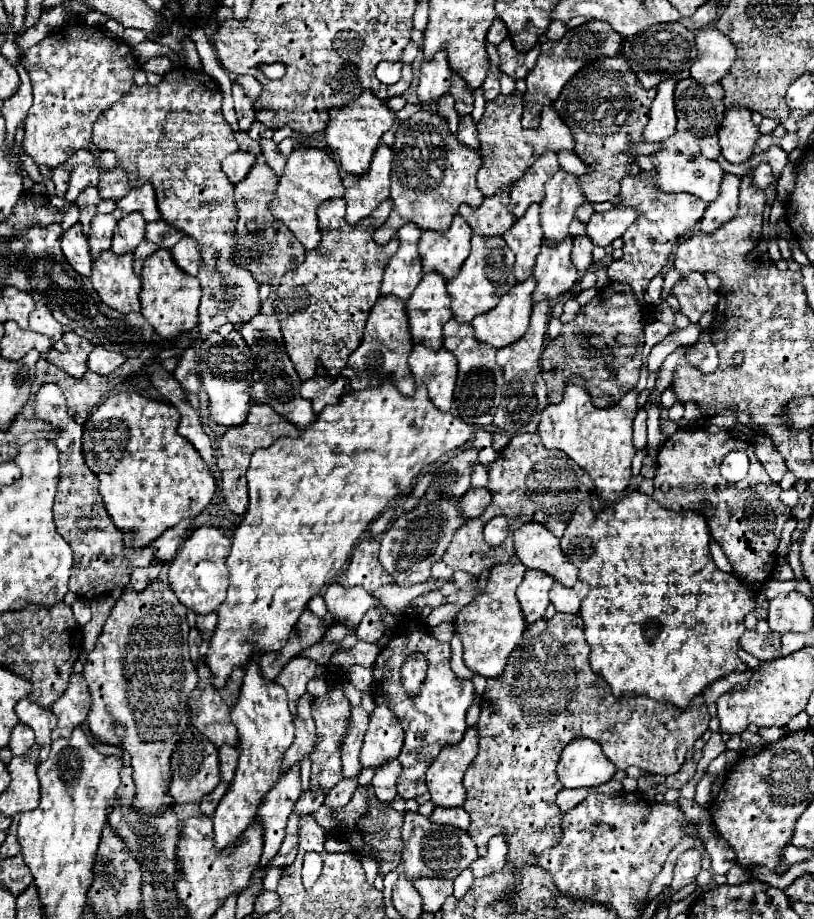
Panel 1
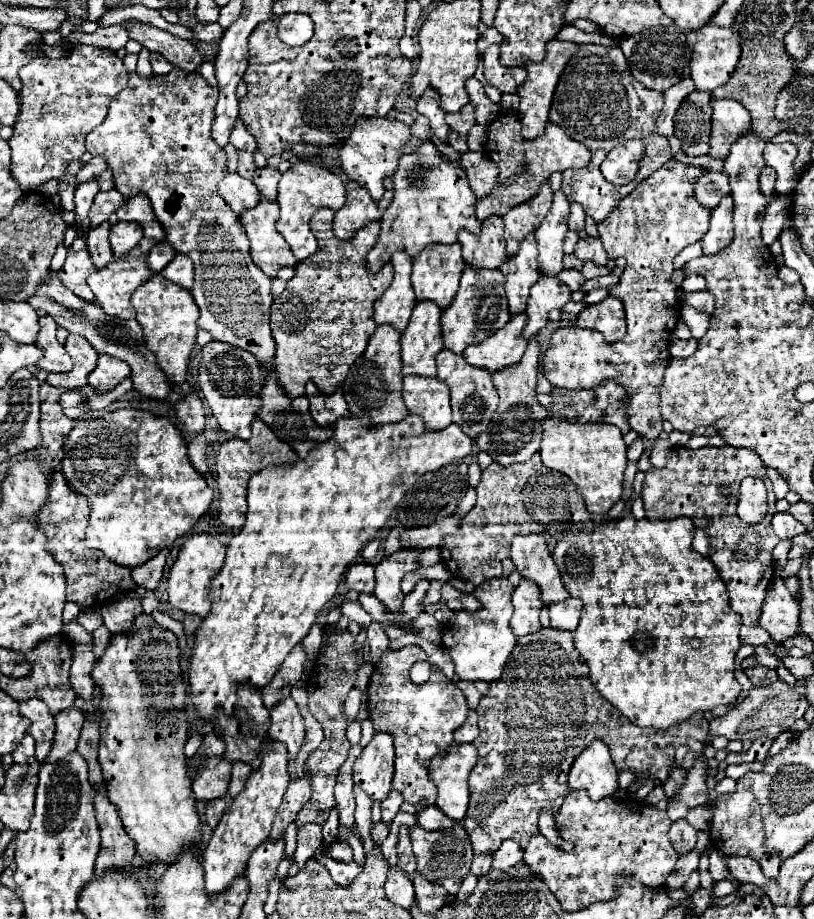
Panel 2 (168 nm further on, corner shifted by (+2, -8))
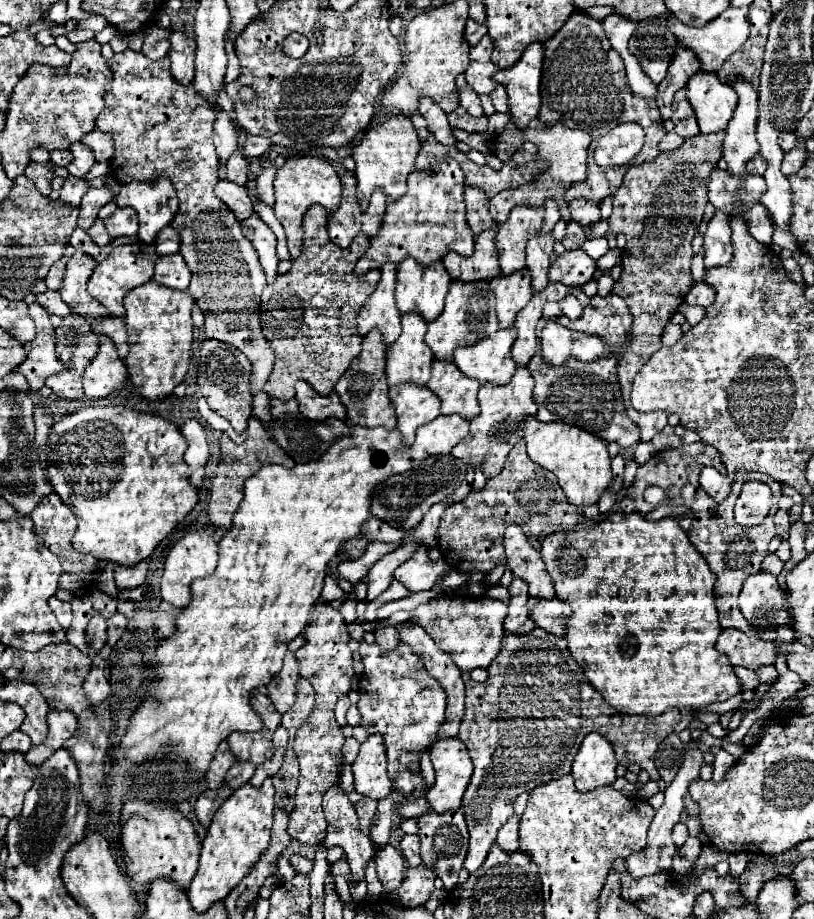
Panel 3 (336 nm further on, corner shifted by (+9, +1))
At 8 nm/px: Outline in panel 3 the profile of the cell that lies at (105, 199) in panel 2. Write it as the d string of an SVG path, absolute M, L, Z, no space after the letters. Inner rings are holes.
M91 186L89 192L81 200L81 206L79 206L79 228L89 230L89 226L93 224L93 220L99 214L99 208L111 200L113 200L113 190L109 190L107 186L103 186L103 188Z

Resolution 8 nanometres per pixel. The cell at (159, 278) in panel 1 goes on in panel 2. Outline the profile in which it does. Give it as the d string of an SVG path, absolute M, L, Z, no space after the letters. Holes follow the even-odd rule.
M156 273L148 283L140 285L140 289L134 291L132 307L136 309L136 321L144 329L144 341L148 343L148 349L156 355L156 363L160 365L160 369L164 369L168 383L182 385L186 381L190 353L196 343L196 321L200 317L200 311L192 301L190 291L172 285L170 281L164 281L164 277Z

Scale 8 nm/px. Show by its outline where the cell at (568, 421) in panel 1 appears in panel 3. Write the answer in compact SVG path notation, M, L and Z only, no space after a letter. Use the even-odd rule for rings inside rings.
M531 416L527 418L527 424L525 424L525 442L527 442L527 454L531 456L531 460L535 460L539 466L551 470L557 476L559 486L567 494L567 500L577 508L597 504L601 494L613 482L611 458L609 458L605 440L597 440L597 436L593 436L591 432L585 432L583 428L561 424L561 422L545 424L545 422L539 422L535 416Z

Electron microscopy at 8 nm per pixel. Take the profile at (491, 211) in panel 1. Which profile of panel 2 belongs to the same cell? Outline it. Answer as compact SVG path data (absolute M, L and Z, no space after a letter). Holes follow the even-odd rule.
M488 217L482 221L480 237L472 237L468 231L460 231L460 245L464 263L476 269L500 269L506 263L506 245L504 245L504 223L502 217Z

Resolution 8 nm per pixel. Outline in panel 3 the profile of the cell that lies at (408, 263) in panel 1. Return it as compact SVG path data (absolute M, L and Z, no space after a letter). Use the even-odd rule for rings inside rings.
M385 264L381 268L381 280L375 292L361 306L357 316L359 336L365 336L373 328L379 328L385 336L385 344L393 344L401 334L401 312L395 304L395 282L397 282L397 264Z

